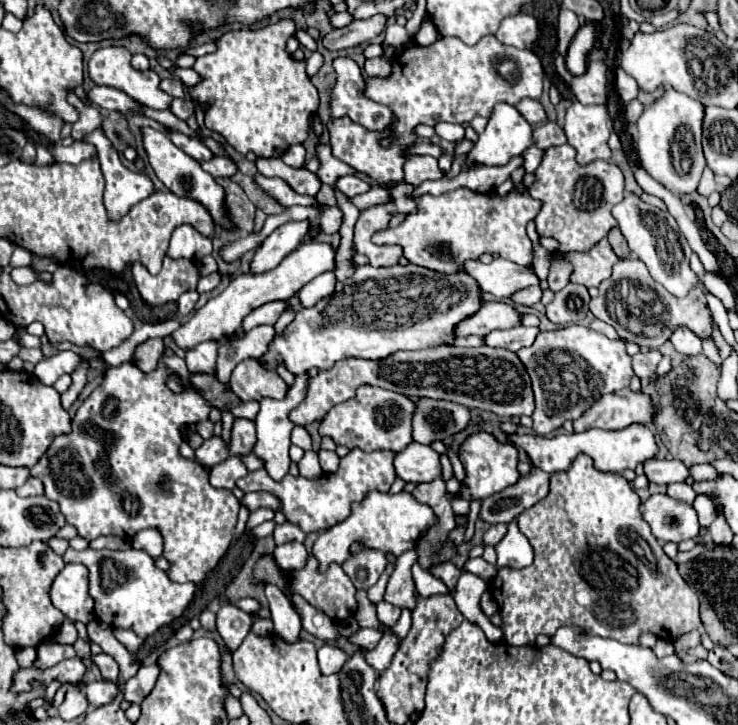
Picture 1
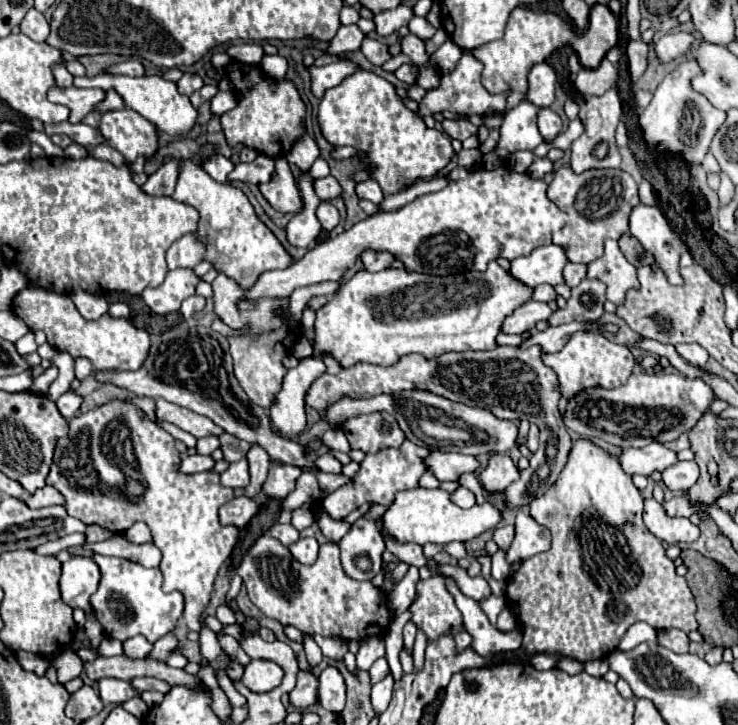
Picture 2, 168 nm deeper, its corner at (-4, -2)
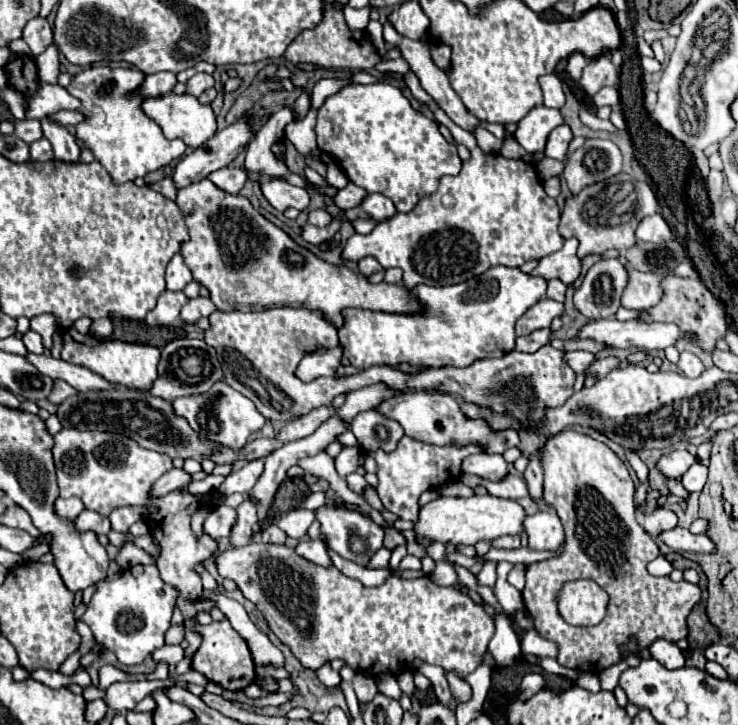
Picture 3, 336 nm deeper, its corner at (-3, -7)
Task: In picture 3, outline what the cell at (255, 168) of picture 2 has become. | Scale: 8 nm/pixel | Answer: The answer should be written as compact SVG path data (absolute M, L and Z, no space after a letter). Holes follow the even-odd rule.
M270 178L268 182L260 182L260 188L262 188L264 198L280 212L284 212L286 208L304 210L310 202L308 192L304 188L292 186L280 178Z

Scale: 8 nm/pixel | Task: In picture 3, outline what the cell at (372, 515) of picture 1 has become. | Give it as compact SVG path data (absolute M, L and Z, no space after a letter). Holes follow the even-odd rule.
M440 496L420 508L418 520L414 524L414 534L418 544L476 544L480 540L494 540L506 534L520 534L522 532L522 518L524 510L514 500L504 500L496 496L470 496L470 498L450 498Z

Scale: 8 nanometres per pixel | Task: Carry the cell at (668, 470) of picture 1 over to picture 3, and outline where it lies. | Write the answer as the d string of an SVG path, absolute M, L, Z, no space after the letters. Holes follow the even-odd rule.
M694 464L690 466L690 470L682 476L682 486L688 490L688 492L700 492L706 484L706 478L708 478L708 468L702 466L702 464Z

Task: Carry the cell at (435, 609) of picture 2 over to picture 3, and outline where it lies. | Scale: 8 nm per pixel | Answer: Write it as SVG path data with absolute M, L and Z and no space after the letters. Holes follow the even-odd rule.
M252 540L242 548L218 552L216 566L222 578L234 580L244 598L256 604L270 630L294 652L302 666L312 670L320 668L324 662L342 658L350 668L364 670L370 676L378 676L380 672L392 672L398 676L414 658L420 658L422 662L442 666L446 672L456 670L458 676L464 678L478 668L482 654L494 636L494 618L486 614L480 604L450 586L432 582L428 576L414 580L390 576L384 586L368 588L362 582L344 576L334 566L322 568L310 564L302 556L296 556L288 546L264 544L258 540Z

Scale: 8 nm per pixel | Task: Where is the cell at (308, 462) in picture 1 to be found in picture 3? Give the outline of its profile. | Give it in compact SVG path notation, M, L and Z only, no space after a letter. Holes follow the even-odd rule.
M352 472L352 474L348 474L346 476L346 484L348 484L348 488L350 490L354 490L354 492L362 492L362 488L366 486L366 480L364 480L364 476L362 474L356 474L356 472Z

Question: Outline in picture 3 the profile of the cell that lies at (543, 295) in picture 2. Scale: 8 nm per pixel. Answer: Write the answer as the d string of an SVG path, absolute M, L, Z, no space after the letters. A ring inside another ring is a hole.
M552 278L552 280L548 280L546 296L548 296L548 298L552 298L552 300L556 300L556 302L564 302L564 294L566 294L566 290L568 290L568 286L566 286L566 284L562 284L560 280Z

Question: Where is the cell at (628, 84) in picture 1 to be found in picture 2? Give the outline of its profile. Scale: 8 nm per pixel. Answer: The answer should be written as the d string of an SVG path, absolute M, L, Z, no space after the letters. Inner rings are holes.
M631 41L631 43L627 45L629 73L631 73L631 79L633 79L633 81L637 81L637 79L645 73L647 65L649 65L649 51L651 51L651 47L645 45L643 41Z

